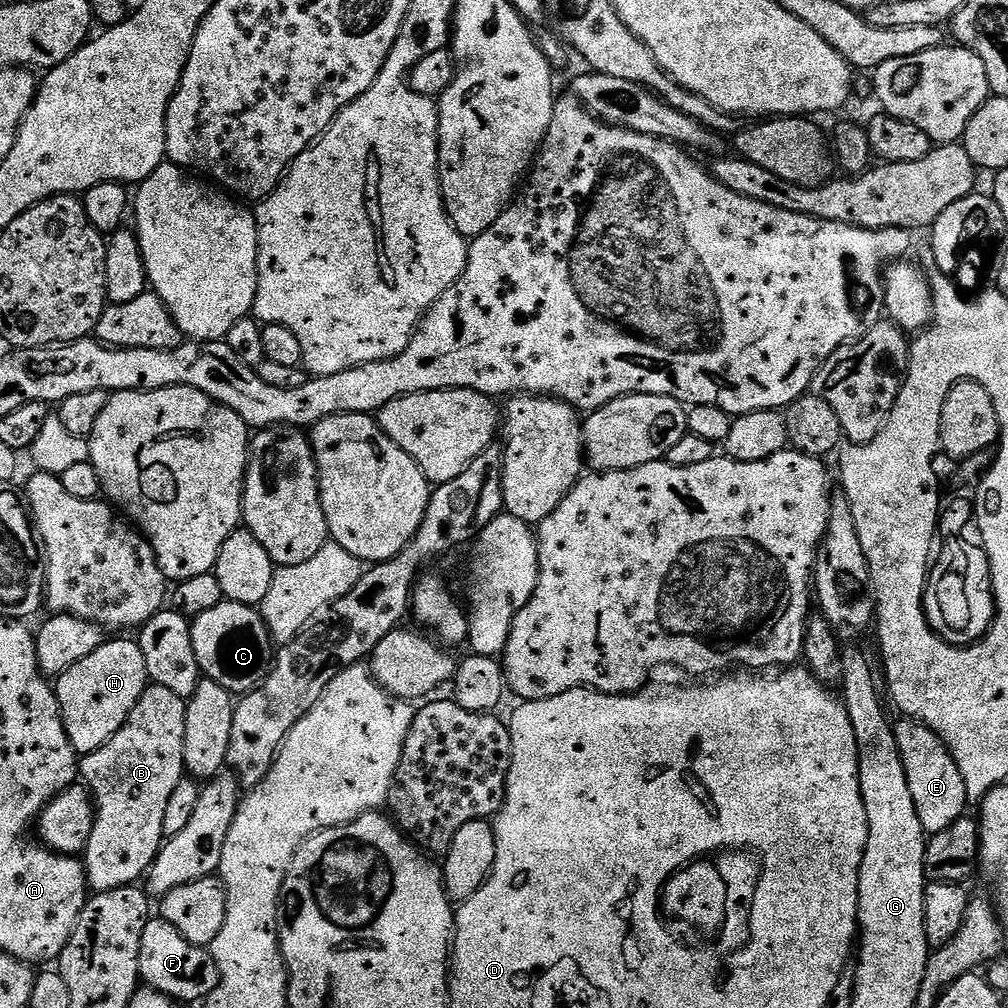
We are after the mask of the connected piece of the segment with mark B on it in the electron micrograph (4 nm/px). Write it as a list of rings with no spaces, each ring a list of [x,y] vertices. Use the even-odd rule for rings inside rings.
[[[149,683],[142,698],[130,710],[122,730],[110,738],[98,750],[81,755],[78,760],[78,776],[92,793],[92,803],[96,809],[94,830],[90,830],[90,842],[82,853],[84,873],[88,875],[88,887],[93,893],[118,890],[135,885],[136,880],[145,875],[156,861],[166,837],[162,821],[170,794],[174,794],[178,782],[185,779],[184,739],[186,738],[185,697],[166,690],[166,686]]]

